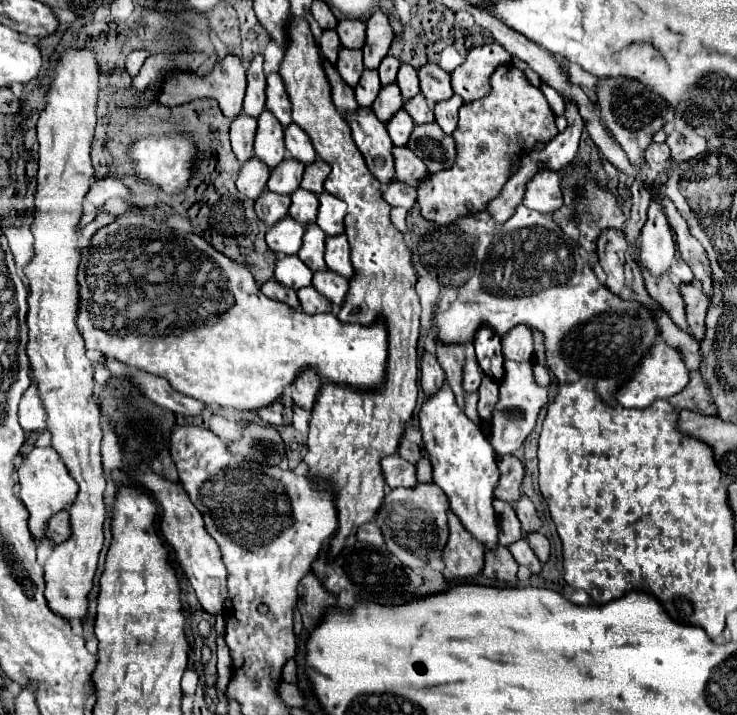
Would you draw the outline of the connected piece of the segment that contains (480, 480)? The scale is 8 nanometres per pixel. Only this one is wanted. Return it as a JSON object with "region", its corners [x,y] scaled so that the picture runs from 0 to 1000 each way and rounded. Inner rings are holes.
{"region":[[[605,533],[592,550],[586,550],[575,561],[567,586],[573,620],[583,636],[589,676],[605,690],[611,712],[621,720],[627,734],[646,754],[657,757],[659,768],[670,768],[670,762],[676,759],[676,729],[668,712],[668,698],[670,678],[676,676],[678,662],[673,653],[673,636],[665,628],[665,620],[659,617],[654,600],[643,589],[638,589],[630,575],[619,566],[616,550]]]}

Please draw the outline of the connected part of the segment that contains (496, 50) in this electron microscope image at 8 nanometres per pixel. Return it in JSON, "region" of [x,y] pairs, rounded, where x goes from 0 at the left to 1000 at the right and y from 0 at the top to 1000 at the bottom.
{"region":[[[659,60],[654,66],[643,66],[632,85],[613,102],[613,124],[619,133],[630,138],[630,144],[640,144],[665,130],[665,105],[678,91],[692,91],[695,77],[676,60]]]}

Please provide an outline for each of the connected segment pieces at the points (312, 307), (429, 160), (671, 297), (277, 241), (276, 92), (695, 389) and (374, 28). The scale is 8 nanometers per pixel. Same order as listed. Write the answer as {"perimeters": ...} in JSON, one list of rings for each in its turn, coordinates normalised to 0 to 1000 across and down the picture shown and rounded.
{"perimeters":[[[[410,401],[404,404],[404,418],[407,418],[407,427],[410,427],[410,435],[412,438],[445,438],[448,435],[448,421],[442,415],[437,415],[431,407],[426,407],[423,401]]],[[[594,172],[562,175],[556,194],[554,194],[554,208],[575,225],[583,242],[611,234],[619,220],[616,194],[600,186]]],[[[871,376],[871,385],[874,385],[874,396],[877,396],[877,404],[885,413],[885,418],[896,424],[896,429],[909,441],[909,446],[925,463],[934,466],[934,455],[931,455],[931,443],[928,443],[928,421],[925,421],[925,413],[923,413],[920,399],[912,390],[912,385],[904,382],[904,387],[882,387],[874,376]]],[[[383,303],[377,312],[372,312],[364,320],[361,340],[374,354],[399,357],[410,343],[410,329],[412,329],[412,317],[404,309],[399,309],[396,303]]],[[[366,102],[364,105],[364,116],[361,116],[361,152],[366,152],[385,178],[396,172],[393,138],[391,138],[385,113],[383,113],[383,108],[377,102]]],[[[936,519],[934,538],[923,550],[912,552],[906,561],[915,572],[934,572],[934,575],[944,575],[953,580],[969,580],[972,578],[963,547],[961,547],[961,541],[953,533],[947,519]]],[[[507,15],[497,29],[497,63],[491,66],[497,97],[513,97],[513,85],[526,74],[532,55],[535,49],[526,24],[518,15]]]]}

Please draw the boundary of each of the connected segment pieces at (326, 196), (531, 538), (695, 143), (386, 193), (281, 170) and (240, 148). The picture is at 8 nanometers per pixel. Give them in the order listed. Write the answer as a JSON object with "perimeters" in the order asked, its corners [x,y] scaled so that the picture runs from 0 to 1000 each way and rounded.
{"perimeters":[[[[434,270],[431,273],[434,290],[429,301],[429,315],[442,326],[442,329],[459,329],[467,326],[467,301],[469,301],[469,284],[456,278],[448,270]]],[[[730,743],[716,745],[716,762],[722,765],[722,771],[727,773],[727,779],[735,787],[744,785],[744,779],[746,779],[746,759],[744,759],[744,754],[735,745],[730,745]]],[[[931,175],[928,180],[923,183],[912,183],[904,194],[906,206],[912,208],[912,222],[915,228],[923,228],[923,225],[931,225],[931,222],[939,222],[950,214],[958,211],[958,194],[950,192],[944,186],[942,178]]],[[[537,250],[518,262],[518,276],[532,290],[559,292],[564,287],[564,264],[554,256],[545,256],[545,253],[537,253]]],[[[385,222],[380,231],[374,231],[372,239],[366,239],[364,264],[372,267],[372,270],[393,273],[407,259],[410,236],[412,236],[412,231],[407,225],[402,225],[402,222]]],[[[326,158],[323,164],[318,164],[318,169],[312,172],[312,197],[315,197],[315,211],[320,214],[323,225],[336,225],[345,214],[342,214],[342,203],[345,203],[345,186],[347,186],[347,166],[336,164],[334,158]]]]}

